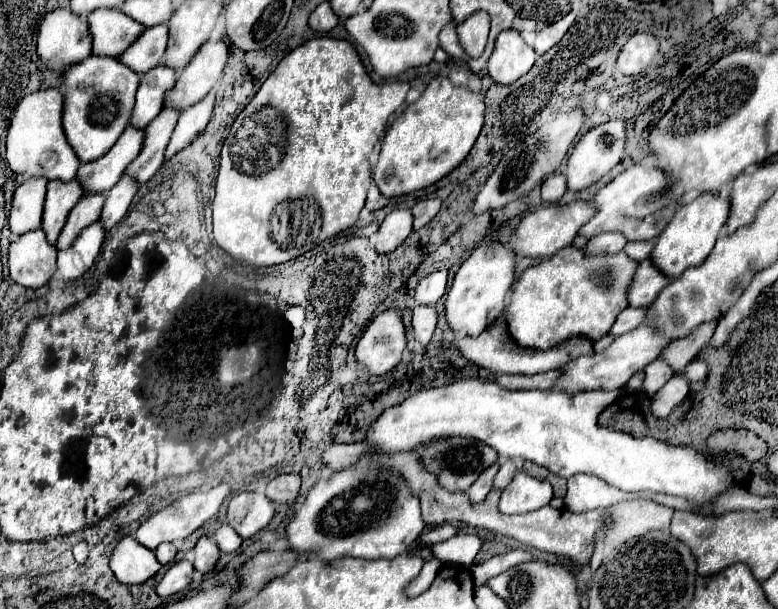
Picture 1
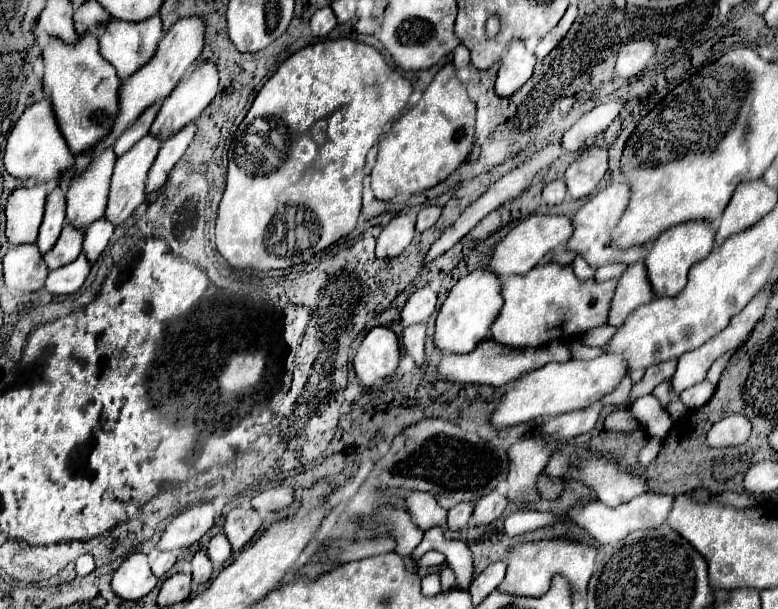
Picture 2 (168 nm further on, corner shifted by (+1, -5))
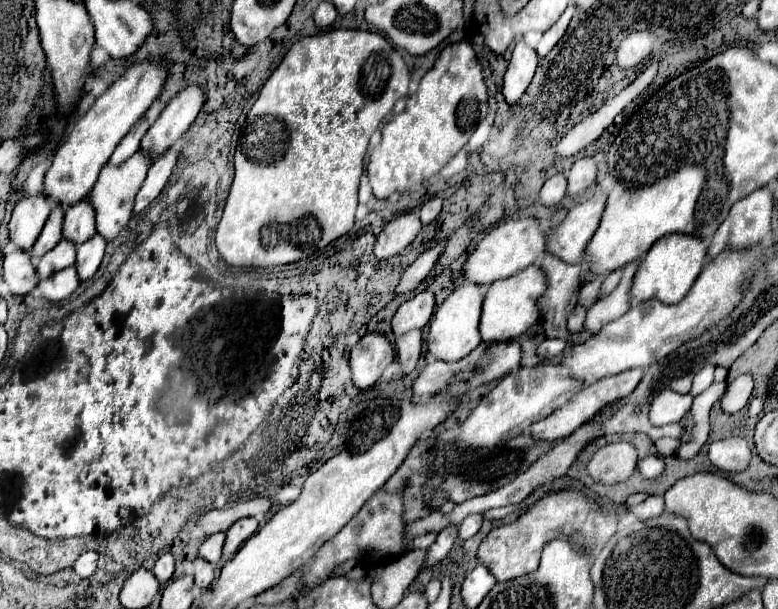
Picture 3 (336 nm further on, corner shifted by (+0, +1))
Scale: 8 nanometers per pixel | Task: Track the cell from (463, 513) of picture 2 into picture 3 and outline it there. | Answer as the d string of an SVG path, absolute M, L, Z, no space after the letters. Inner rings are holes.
M450 523L448 527L444 527L444 529L438 533L436 541L430 545L430 549L428 549L428 559L426 559L424 567L430 567L430 565L434 565L436 561L444 559L446 553L450 551L450 547L454 545L456 537L458 537L458 525Z

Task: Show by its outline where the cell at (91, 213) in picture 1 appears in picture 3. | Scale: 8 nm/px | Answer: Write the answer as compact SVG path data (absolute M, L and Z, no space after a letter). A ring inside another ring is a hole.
M62 239L52 251L48 251L48 253L40 259L36 271L38 271L38 277L40 277L40 279L46 279L46 277L50 277L54 271L64 269L64 267L70 267L70 265L74 265L74 263L76 263L76 245L74 245L72 241Z

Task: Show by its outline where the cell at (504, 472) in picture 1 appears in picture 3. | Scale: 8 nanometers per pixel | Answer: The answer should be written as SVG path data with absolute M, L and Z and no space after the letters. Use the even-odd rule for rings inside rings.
M472 513L472 515L468 515L468 517L462 521L460 529L458 529L460 539L470 539L472 535L476 535L478 529L482 527L482 523L484 523L484 513Z

